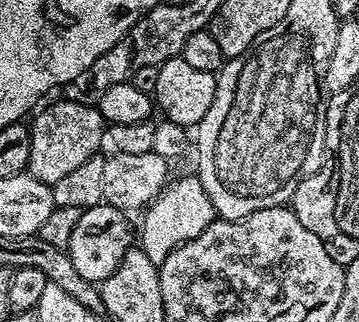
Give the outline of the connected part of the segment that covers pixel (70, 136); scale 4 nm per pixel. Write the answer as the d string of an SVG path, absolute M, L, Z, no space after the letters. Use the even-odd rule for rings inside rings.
M58 98L55 104L50 104L34 121L29 121L30 141L32 150L28 150L28 162L26 172L32 178L53 186L65 178L71 170L76 170L82 163L88 162L88 158L99 155L103 151L102 142L107 139L108 125L106 119L99 114L97 107L93 104L81 104L72 102L65 98Z

